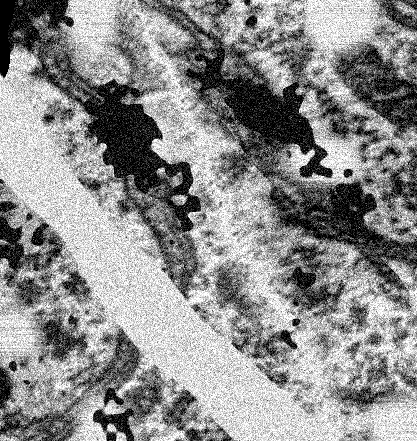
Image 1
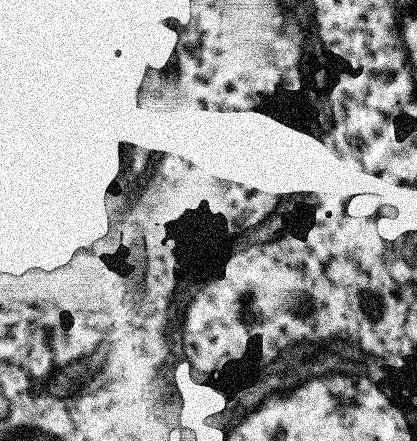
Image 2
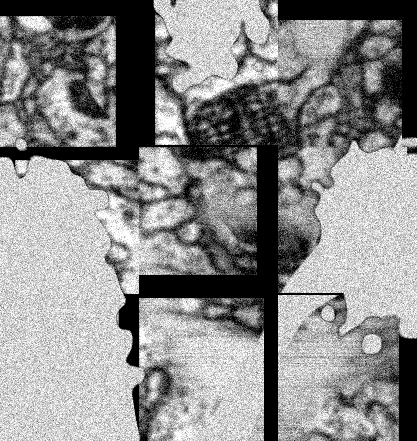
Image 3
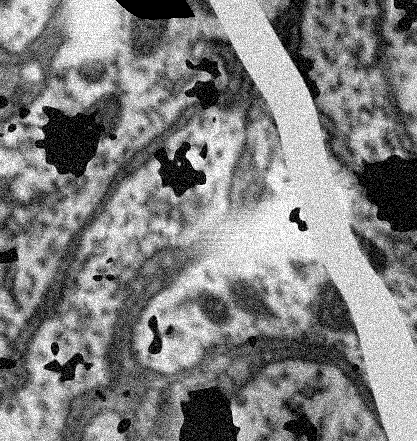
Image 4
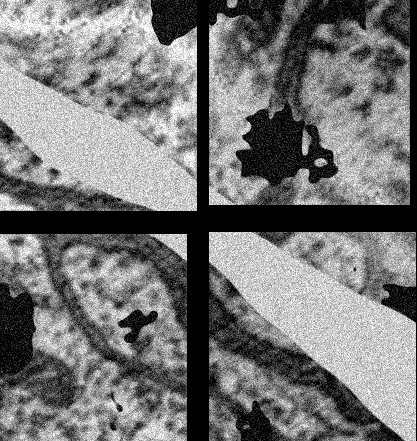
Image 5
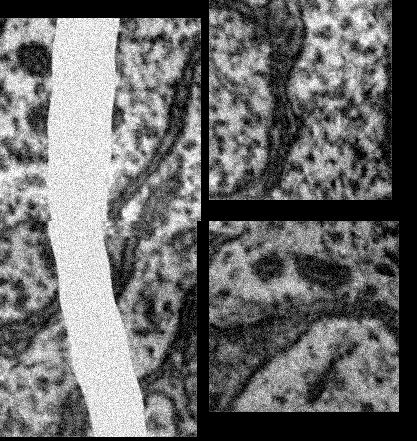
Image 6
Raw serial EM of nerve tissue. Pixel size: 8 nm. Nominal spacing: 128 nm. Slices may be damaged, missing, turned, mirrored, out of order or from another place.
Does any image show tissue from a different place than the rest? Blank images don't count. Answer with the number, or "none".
3

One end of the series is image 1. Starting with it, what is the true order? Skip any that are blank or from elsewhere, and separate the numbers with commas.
1, 5, 4, 6, 2

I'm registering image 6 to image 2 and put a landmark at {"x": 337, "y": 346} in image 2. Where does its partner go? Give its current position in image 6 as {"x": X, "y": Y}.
{"x": 369, "y": 317}

